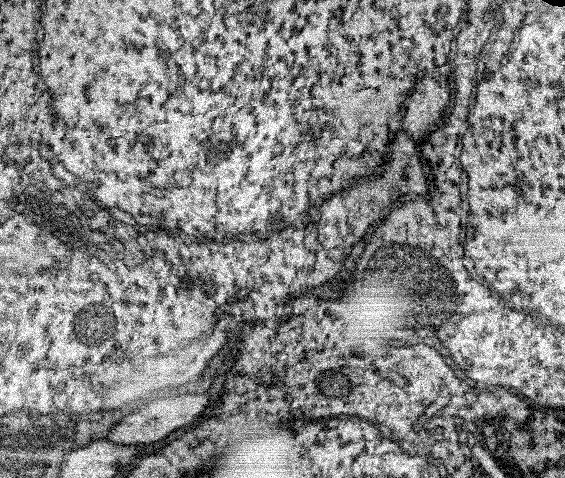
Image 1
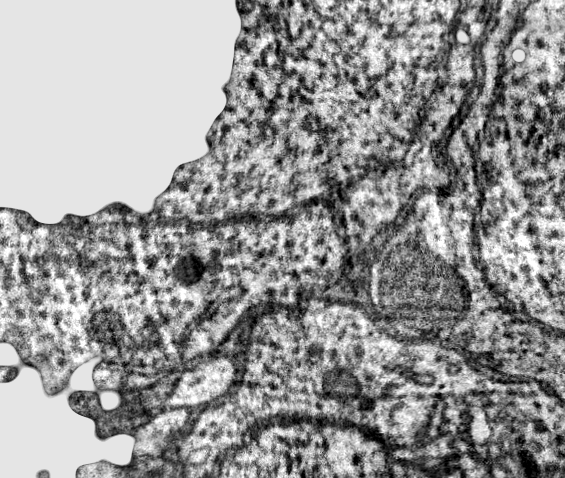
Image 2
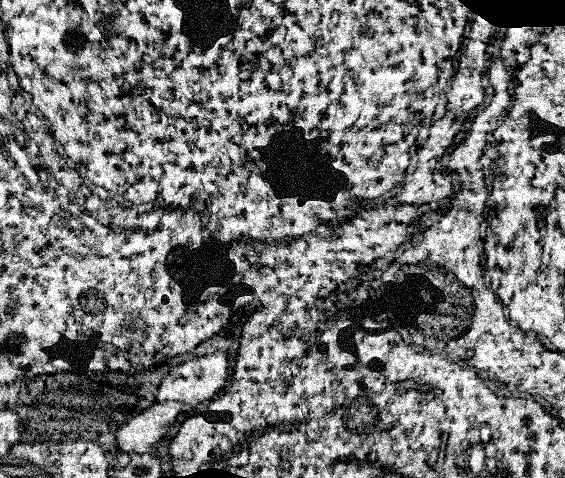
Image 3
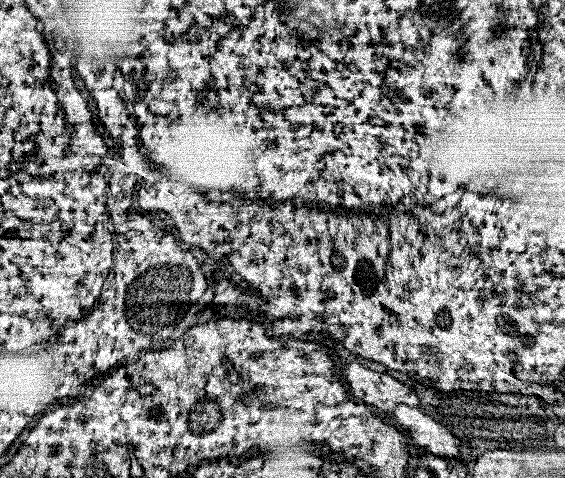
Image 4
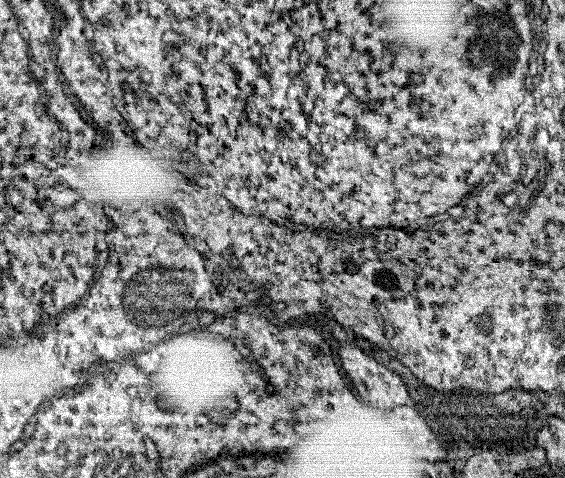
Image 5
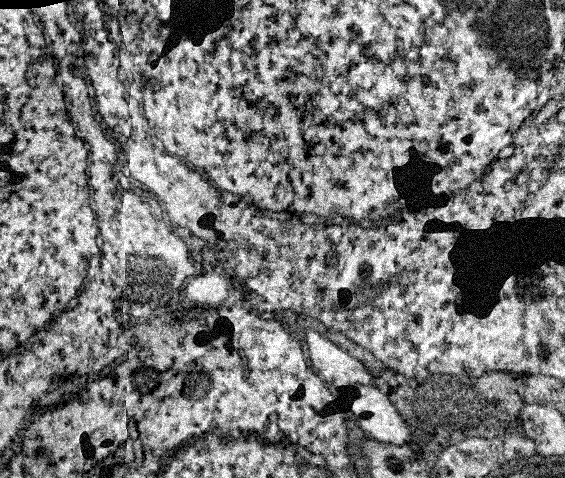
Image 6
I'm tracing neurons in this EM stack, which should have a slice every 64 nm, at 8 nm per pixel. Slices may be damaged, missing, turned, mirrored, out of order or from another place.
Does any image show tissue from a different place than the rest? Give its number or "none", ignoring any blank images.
none

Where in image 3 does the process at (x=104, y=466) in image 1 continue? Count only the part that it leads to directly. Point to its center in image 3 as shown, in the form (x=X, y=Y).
(x=140, y=434)

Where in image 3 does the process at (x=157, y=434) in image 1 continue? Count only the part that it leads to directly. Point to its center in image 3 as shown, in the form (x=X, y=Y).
(x=189, y=384)

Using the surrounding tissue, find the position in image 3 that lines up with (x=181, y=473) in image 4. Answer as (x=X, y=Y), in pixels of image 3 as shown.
(x=387, y=472)

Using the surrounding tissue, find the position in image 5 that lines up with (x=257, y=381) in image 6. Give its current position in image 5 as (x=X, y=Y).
(x=285, y=402)

